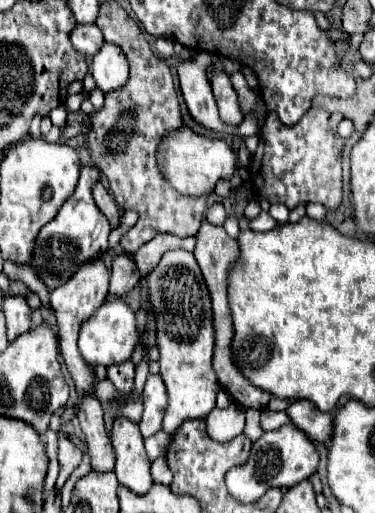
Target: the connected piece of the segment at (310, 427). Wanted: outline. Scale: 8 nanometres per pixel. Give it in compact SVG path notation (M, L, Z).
M296 400L290 402L288 406L288 416L294 422L294 426L298 426L302 432L306 432L310 436L310 440L320 442L320 444L328 444L332 430L334 430L334 412L320 412L316 408L316 404L312 404L310 400Z

